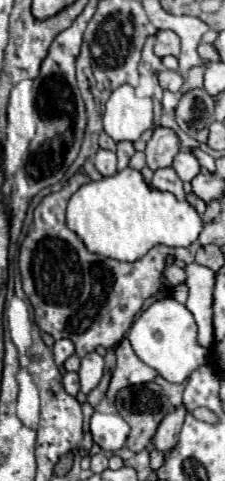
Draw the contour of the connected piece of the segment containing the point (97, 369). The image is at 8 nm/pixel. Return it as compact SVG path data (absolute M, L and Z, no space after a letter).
M91 352L81 360L79 380L81 380L83 394L89 394L99 384L101 376L103 376L103 368L105 368L105 362L101 356L97 356L97 352Z

